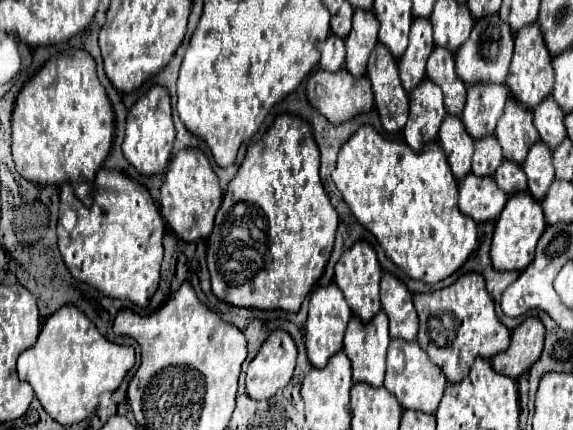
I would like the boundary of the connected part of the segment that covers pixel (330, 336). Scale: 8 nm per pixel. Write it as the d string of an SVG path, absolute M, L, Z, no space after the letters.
M329 283L327 287L319 287L313 291L309 299L309 317L305 323L305 347L313 367L325 367L331 355L335 355L343 347L343 333L349 317L351 317L351 309L335 283Z

